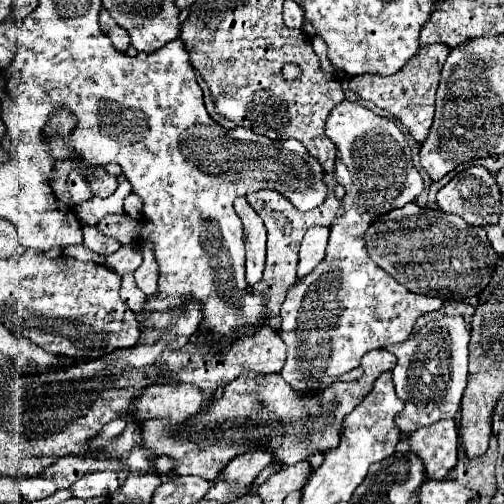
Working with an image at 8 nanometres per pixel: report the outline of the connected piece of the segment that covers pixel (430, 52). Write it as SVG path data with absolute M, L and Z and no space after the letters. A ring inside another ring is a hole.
M429 44L421 46L417 54L403 66L393 76L383 76L377 78L375 74L359 74L349 80L349 88L357 92L363 100L387 110L391 116L399 118L401 124L409 130L409 134L417 140L423 142L429 134L431 122L433 122L433 110L435 110L435 90L439 84L439 72L449 54L449 46L445 44Z

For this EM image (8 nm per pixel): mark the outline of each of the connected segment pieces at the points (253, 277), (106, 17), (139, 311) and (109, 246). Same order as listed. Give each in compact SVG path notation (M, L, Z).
M245 198L235 200L235 212L239 214L243 222L243 234L245 234L245 280L247 286L253 286L261 280L263 266L265 266L265 226L261 224L261 218L255 214L255 210L247 204Z
M103 8L101 10L101 16L99 16L99 24L101 24L101 30L111 38L113 46L119 50L119 52L125 52L129 48L129 34L125 28L121 28L113 18L111 14Z
M125 274L120 287L120 297L139 318L147 318L147 312L143 310L147 296L137 288L133 274Z
M83 226L83 246L97 254L113 254L119 248L119 240L101 234L95 226Z

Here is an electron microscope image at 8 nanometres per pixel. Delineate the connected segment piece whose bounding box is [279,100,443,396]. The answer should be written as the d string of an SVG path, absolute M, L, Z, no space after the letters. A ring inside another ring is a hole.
M343 100L337 108L331 110L327 124L325 124L325 134L337 148L335 174L337 174L339 184L343 184L347 190L345 198L343 198L343 208L337 212L337 218L333 222L323 262L305 280L297 282L289 290L289 294L281 306L281 314L279 314L281 322L283 322L281 338L287 346L287 360L281 370L281 378L295 392L303 392L303 396L313 396L315 392L337 382L339 376L357 368L361 362L361 356L365 352L385 348L389 344L405 342L411 336L415 322L423 314L435 312L443 306L441 298L413 294L405 286L397 284L395 278L391 278L373 260L369 260L367 250L365 250L363 234L365 234L369 222L373 222L373 218L377 218L393 208L401 208L405 204L413 202L423 192L425 184L423 184L419 170L413 164L411 148L407 144L405 134L389 118L377 116L375 112L371 112L359 104L353 104L349 100Z

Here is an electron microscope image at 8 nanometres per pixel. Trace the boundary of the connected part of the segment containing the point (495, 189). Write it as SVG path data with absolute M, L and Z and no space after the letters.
M469 166L457 176L453 176L439 192L437 192L437 206L443 212L461 216L471 226L487 226L497 224L501 216L501 200L499 200L499 186L495 178L483 166Z

